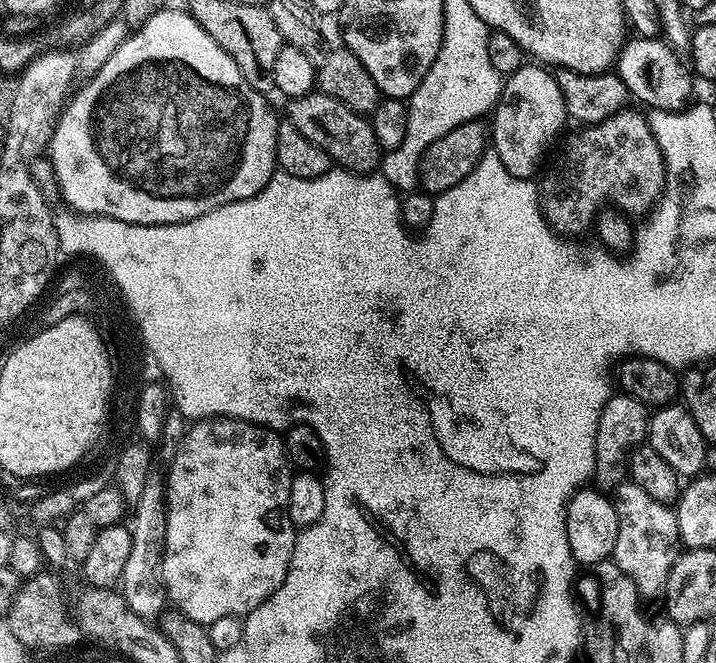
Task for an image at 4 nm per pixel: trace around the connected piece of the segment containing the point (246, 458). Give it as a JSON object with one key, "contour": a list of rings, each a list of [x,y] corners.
{"contour":[[[214,416],[207,420],[197,420],[184,434],[176,453],[171,457],[168,470],[166,469],[166,489],[168,503],[168,521],[166,522],[166,538],[164,556],[161,558],[161,578],[167,599],[175,611],[186,614],[186,618],[194,618],[194,622],[207,625],[218,618],[227,616],[245,617],[253,612],[256,607],[286,578],[286,570],[290,566],[290,558],[294,550],[297,529],[288,517],[288,499],[290,498],[290,482],[294,472],[288,463],[288,455],[284,452],[284,442],[279,435],[275,436],[271,427],[254,424],[251,420],[238,420],[235,416]]]}

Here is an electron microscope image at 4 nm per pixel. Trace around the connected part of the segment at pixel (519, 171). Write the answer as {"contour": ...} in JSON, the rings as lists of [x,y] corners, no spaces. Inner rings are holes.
{"contour":[[[536,62],[510,74],[500,85],[500,97],[490,113],[490,148],[498,154],[502,166],[523,180],[532,180],[539,170],[548,147],[564,128],[566,113],[562,90],[558,90],[555,75]]]}

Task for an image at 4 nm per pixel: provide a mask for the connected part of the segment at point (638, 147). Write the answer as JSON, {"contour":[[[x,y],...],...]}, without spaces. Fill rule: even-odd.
{"contour":[[[625,110],[614,114],[610,118],[606,118],[597,124],[590,124],[579,129],[580,133],[569,142],[564,148],[564,157],[560,160],[560,165],[549,174],[544,180],[544,185],[539,185],[538,191],[540,194],[540,208],[544,211],[544,220],[547,221],[548,227],[555,230],[560,234],[576,234],[572,232],[580,232],[584,227],[591,225],[595,221],[596,213],[600,208],[609,202],[614,208],[618,209],[621,213],[632,214],[632,212],[647,213],[649,209],[655,205],[656,201],[660,198],[662,191],[666,186],[666,173],[664,170],[664,159],[662,158],[662,150],[658,146],[658,142],[654,138],[654,134],[648,125],[647,115],[642,111],[632,112],[633,110]]]}

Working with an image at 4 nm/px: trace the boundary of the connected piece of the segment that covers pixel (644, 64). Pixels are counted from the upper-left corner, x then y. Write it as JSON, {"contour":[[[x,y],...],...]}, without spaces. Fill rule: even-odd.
{"contour":[[[632,38],[620,50],[618,75],[628,87],[629,93],[636,96],[649,109],[661,108],[667,112],[679,112],[693,99],[693,73],[689,65],[680,61],[681,53],[671,44],[660,38]]]}

